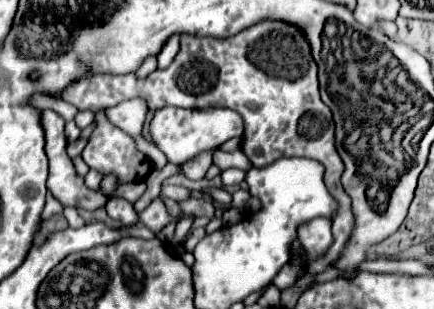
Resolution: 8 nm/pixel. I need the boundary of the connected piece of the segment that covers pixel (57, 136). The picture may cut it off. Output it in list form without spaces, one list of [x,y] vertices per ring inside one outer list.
[[[45,109],[43,111],[43,117],[41,117],[41,123],[43,123],[43,129],[45,129],[45,139],[47,139],[47,145],[45,145],[46,156],[49,157],[49,177],[47,177],[46,186],[49,187],[49,191],[67,207],[83,207],[87,211],[95,211],[99,207],[103,207],[107,203],[107,197],[103,193],[97,193],[97,191],[91,191],[85,187],[83,183],[83,177],[79,177],[75,173],[75,167],[71,163],[71,159],[67,157],[65,153],[65,145],[67,145],[67,139],[65,139],[65,133],[63,133],[63,125],[65,121],[55,113],[55,111],[49,111]]]

